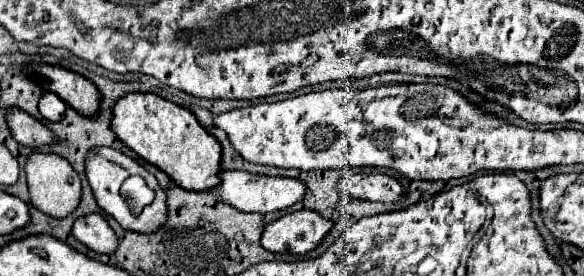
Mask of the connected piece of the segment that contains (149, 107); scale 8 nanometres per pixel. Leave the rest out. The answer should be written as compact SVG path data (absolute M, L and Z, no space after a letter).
M132 93L118 99L112 129L132 151L168 173L178 187L186 191L210 191L218 185L218 173L222 171L220 143L198 123L192 111L162 99L160 95Z

